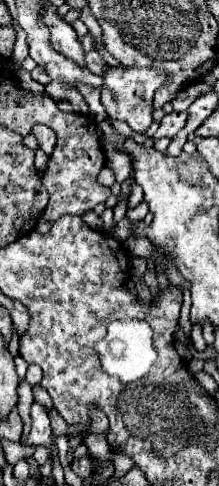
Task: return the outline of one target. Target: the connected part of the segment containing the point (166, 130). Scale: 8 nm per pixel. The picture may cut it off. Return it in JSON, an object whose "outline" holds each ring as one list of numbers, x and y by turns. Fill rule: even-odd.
{"outline":[[168,113,162,117,162,123,160,123,160,129,156,131,156,135,152,138,154,140,160,139,160,137,174,137,178,133,178,129,184,125,186,117,182,113]]}

